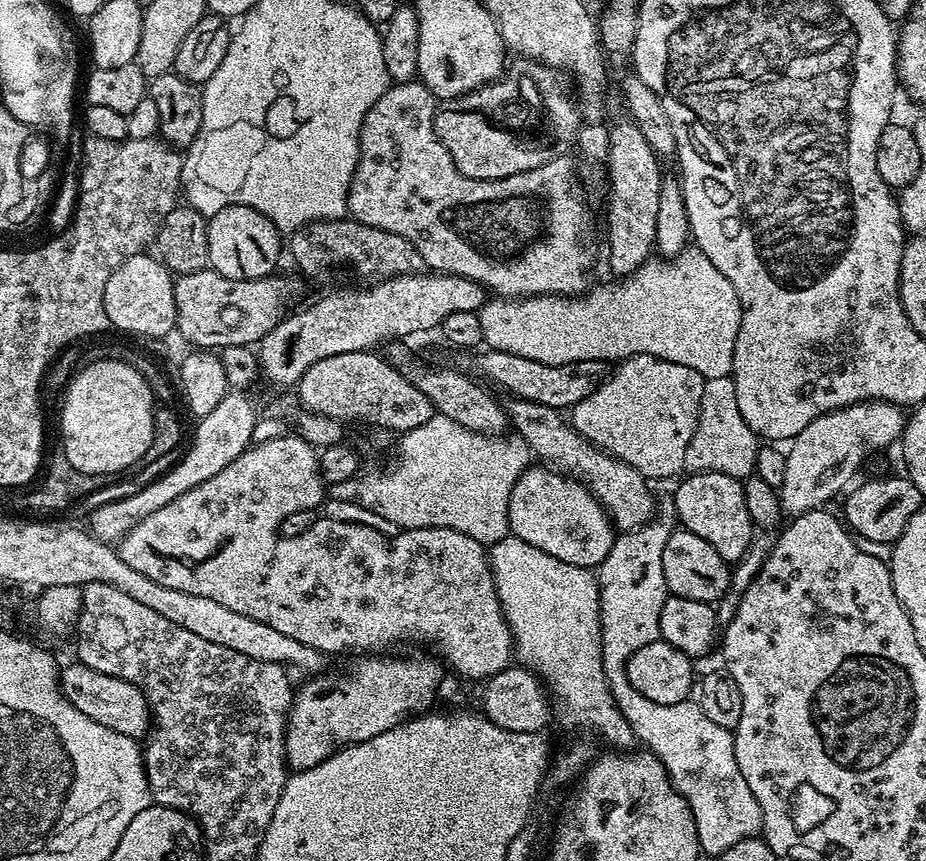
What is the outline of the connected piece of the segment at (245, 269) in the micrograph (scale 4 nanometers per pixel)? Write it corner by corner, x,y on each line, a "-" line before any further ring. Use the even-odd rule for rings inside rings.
247,204
226,205
208,220
208,260
211,271
235,280
257,280
273,275
277,271
276,263
280,260
280,236
281,229
267,216
263,216
257,208
250,208

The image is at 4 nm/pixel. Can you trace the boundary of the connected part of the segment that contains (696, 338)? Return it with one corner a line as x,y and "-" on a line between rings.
695,246
685,247
683,251
671,258
656,259
658,260
655,260
655,258
647,259
643,265
636,268
632,273
617,279
617,284
600,284
597,288
595,285
589,287
587,292
575,298
565,298
563,296
530,296
527,298
493,299
491,301
493,304
491,302
485,303
478,312
483,343
485,345
488,343
487,347
497,352
518,354
522,358
530,358
534,362
542,362
543,364
573,364
574,362
582,362
583,360
621,362
627,360
628,357
636,355
652,355
653,358
658,360
681,363
682,366
688,366
705,378
722,378
729,375
732,371
734,342
738,338
741,313
740,299
734,290
734,286
730,286
730,282
722,274
722,270
718,270
718,266
714,266
714,262
710,262
710,258
706,258
706,254
702,254
699,248

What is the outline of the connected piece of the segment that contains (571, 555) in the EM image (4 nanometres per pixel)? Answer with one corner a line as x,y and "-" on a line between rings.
529,466
518,478
508,503
508,526
511,535
522,538
522,542
589,570
599,569
617,537
607,511
587,488
543,466

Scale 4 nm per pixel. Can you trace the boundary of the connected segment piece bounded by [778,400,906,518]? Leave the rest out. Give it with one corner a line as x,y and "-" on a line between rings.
865,400
862,404
846,404
823,416
815,416
806,430
793,436
787,445
785,478
778,489
781,509
795,518
814,508
824,508
827,500
839,497
857,479
856,471
867,456
903,437
906,416
900,412
903,411
897,405
887,404
885,400

